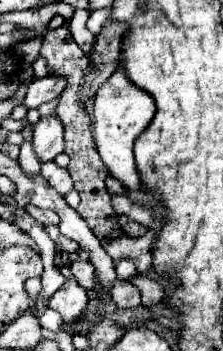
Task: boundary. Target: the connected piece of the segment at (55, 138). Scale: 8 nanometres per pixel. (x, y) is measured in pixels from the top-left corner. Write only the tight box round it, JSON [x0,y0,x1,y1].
[34,112,64,164]

